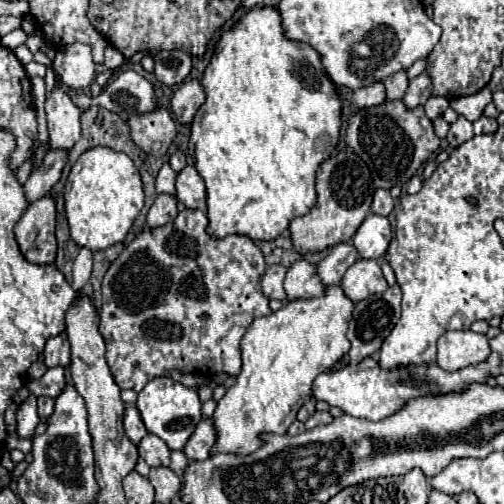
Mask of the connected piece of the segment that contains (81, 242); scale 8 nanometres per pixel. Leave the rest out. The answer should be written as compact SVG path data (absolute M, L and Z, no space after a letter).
M93 147L85 151L71 167L65 183L65 215L69 221L71 239L79 247L87 247L95 253L123 241L141 209L141 177L125 153L117 153L107 147Z

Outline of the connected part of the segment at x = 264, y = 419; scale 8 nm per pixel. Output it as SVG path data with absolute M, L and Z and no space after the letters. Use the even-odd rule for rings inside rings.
M329 285L321 297L291 299L283 305L283 309L253 321L241 345L243 369L237 375L235 385L227 389L225 397L217 403L213 413L217 441L211 453L253 453L261 445L257 439L259 433L287 433L287 427L295 421L299 407L311 399L311 381L319 373L331 369L349 351L349 339L345 333L353 315L353 307L353 301L343 293L339 285Z

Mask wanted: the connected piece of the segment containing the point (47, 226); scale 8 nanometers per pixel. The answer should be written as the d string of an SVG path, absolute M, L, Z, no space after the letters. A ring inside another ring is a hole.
M45 195L33 201L15 225L15 239L27 261L49 265L55 261L55 201Z

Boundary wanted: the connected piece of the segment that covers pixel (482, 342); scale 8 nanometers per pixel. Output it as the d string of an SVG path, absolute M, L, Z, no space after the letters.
M471 329L447 331L437 341L437 365L445 371L459 371L487 361L491 355L489 339Z

